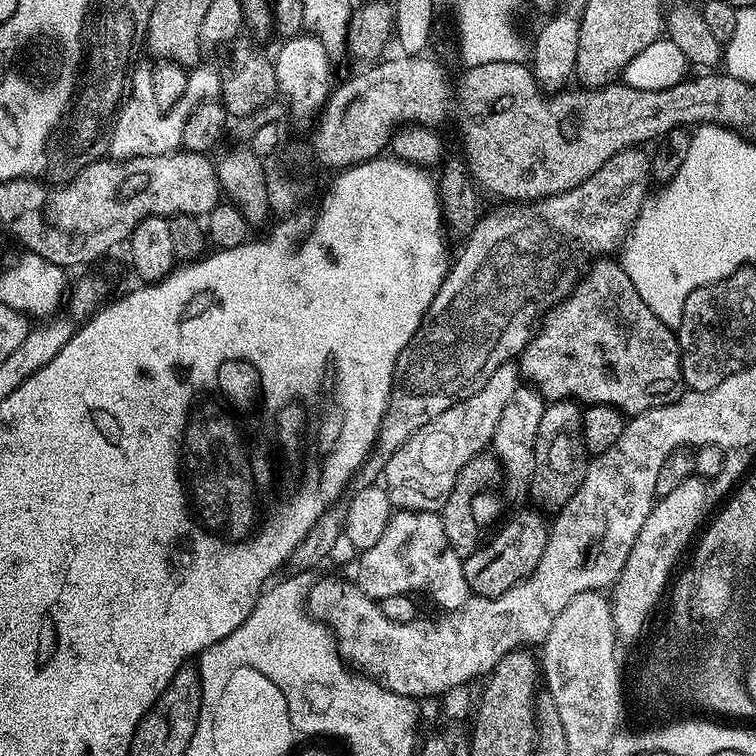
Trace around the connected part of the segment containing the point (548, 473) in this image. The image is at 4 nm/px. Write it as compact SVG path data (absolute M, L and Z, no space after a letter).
M554 400L545 407L536 439L536 474L530 485L531 499L536 499L541 509L563 508L578 486L582 486L582 478L590 463L590 453L584 444L583 426L584 413L576 400Z

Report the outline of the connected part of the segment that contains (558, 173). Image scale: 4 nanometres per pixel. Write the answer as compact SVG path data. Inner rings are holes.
M520 60L474 64L467 71L460 82L460 132L464 135L462 156L477 185L485 193L501 196L499 199L504 202L527 202L562 194L586 182L586 178L606 166L614 154L644 146L647 140L659 141L675 133L679 124L740 126L736 124L748 116L749 85L727 74L702 74L706 76L696 76L693 80L685 78L668 89L653 92L632 89L623 82L609 82L599 88L580 90L584 92L560 90L549 94L531 67Z

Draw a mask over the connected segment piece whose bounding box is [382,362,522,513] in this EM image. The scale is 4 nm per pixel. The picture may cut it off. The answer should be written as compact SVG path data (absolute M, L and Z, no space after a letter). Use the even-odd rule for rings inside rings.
M515 363L498 366L478 394L470 394L470 398L450 406L450 410L438 414L438 418L418 429L389 458L382 473L382 487L388 493L393 509L439 513L454 490L462 466L491 445L498 418L502 418L506 402L514 398L514 390L521 384L522 373Z

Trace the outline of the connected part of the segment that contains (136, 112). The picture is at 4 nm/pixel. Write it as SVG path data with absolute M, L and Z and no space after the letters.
M133 67L130 72L130 87L116 113L116 123L112 125L112 143L110 152L113 157L127 158L129 156L157 156L167 152L177 151L182 145L182 130L180 124L186 126L186 118L190 118L188 108L195 110L198 103L186 93L174 102L172 108L160 108L155 101L152 68Z

